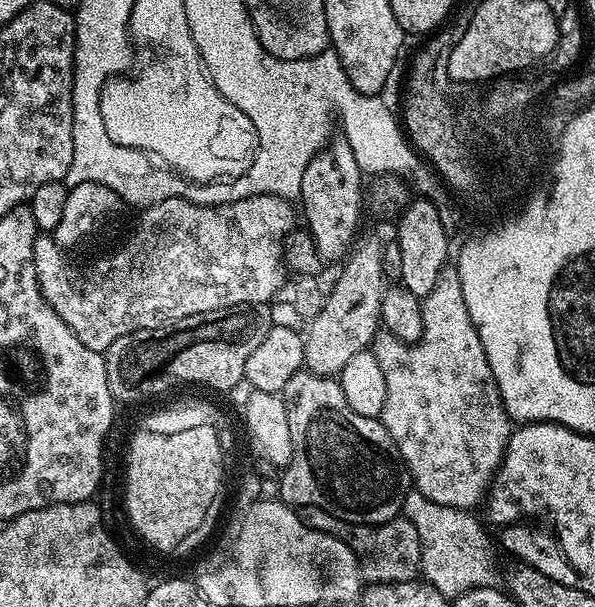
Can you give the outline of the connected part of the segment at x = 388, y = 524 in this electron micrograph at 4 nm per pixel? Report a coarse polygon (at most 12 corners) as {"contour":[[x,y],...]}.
{"contour":[[303,505],[302,522],[348,539],[371,582],[413,581],[420,538],[403,515],[351,525]]}

